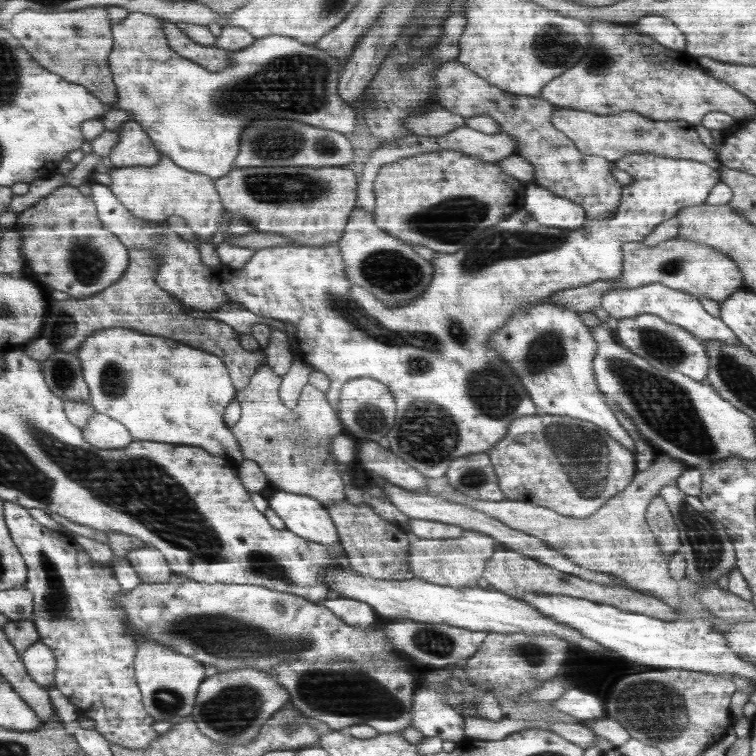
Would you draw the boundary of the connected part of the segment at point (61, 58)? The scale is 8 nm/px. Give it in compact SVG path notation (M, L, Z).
M88 7L66 12L24 10L16 14L8 28L46 70L88 87L104 103L113 105L118 101L118 86L109 64L115 48L114 25L108 7Z

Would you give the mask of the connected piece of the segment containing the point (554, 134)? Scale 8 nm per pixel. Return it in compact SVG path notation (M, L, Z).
M450 61L443 64L441 69L434 74L437 86L434 87L434 97L436 103L464 119L470 119L481 115L487 115L493 122L500 124L501 132L512 136L516 140L516 155L528 160L532 164L533 179L530 183L546 187L554 194L561 195L562 198L570 199L572 202L585 207L588 218L606 220L612 218L618 210L622 198L621 186L612 175L612 165L614 162L600 155L589 155L578 150L576 143L561 130L553 125L553 115L558 108L552 103L547 102L542 97L529 97L521 94L512 94L502 90L500 87L493 86L492 83L474 74L468 68L457 61Z

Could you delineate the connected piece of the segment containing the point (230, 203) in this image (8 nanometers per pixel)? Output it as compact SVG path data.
M344 166L236 167L225 177L216 179L215 188L224 208L231 214L240 214L242 218L248 219L258 232L279 234L297 246L300 244L314 248L330 246L341 240L356 200L356 176Z

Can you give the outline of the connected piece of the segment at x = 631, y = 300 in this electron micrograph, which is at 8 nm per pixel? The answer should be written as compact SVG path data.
M659 282L630 289L626 289L626 287L624 289L610 289L610 292L605 294L601 306L608 311L612 318L618 320L650 313L660 316L665 322L684 327L704 342L710 340L726 341L730 345L740 345L741 342L733 330L730 330L730 327L722 322L721 318L717 318L705 310L700 299L694 297L693 294L671 289L669 286L664 286L664 284Z

